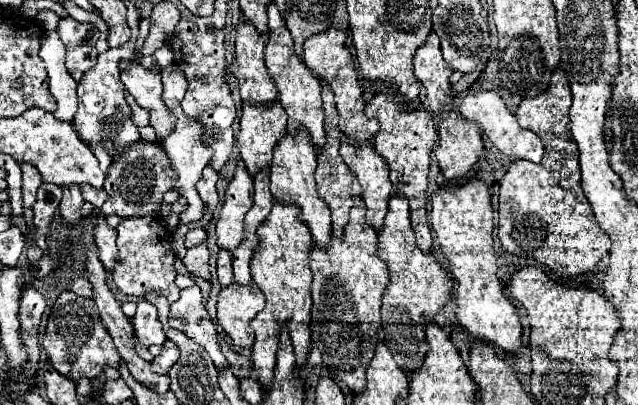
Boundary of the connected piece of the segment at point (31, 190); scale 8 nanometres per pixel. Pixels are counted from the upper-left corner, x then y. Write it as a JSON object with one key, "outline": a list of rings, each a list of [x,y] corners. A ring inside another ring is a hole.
{"outline":[[[21,164],[21,170],[23,170],[23,206],[33,208],[37,200],[37,188],[41,184],[41,176],[37,168],[33,168],[31,164]]]}

